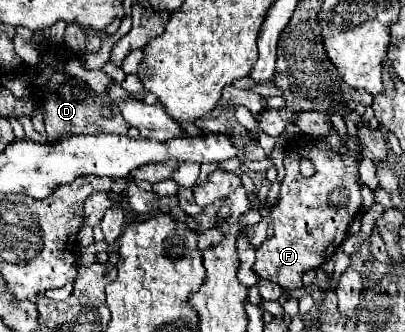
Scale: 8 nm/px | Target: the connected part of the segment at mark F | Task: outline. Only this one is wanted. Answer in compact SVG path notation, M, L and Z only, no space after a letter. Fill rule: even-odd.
M334 131L326 139L316 139L312 147L298 149L292 143L292 149L286 151L286 175L282 181L280 197L270 207L274 235L256 249L256 263L252 267L252 271L260 279L280 283L280 287L284 289L298 289L302 287L302 275L306 271L318 269L338 251L342 237L346 237L350 221L362 207L356 151L340 155L338 147L342 143L346 143L346 137L338 137L338 133ZM302 157L314 163L316 173L312 177L304 177L300 173Z

